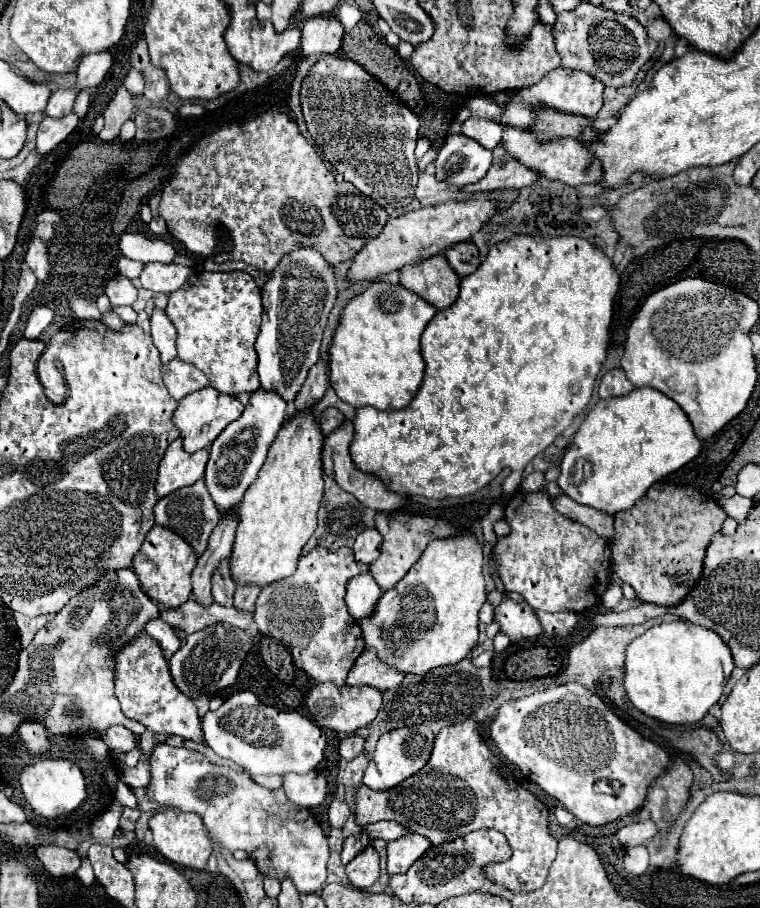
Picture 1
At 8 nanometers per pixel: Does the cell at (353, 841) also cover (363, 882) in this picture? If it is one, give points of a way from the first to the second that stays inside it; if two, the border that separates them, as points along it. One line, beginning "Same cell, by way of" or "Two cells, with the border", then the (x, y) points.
Two cells, with the border (345, 865), (348, 864), (348, 862), (351, 862), (358, 854), (360, 854), (360, 852), (365, 851), (365, 849), (369, 847), (371, 843)

